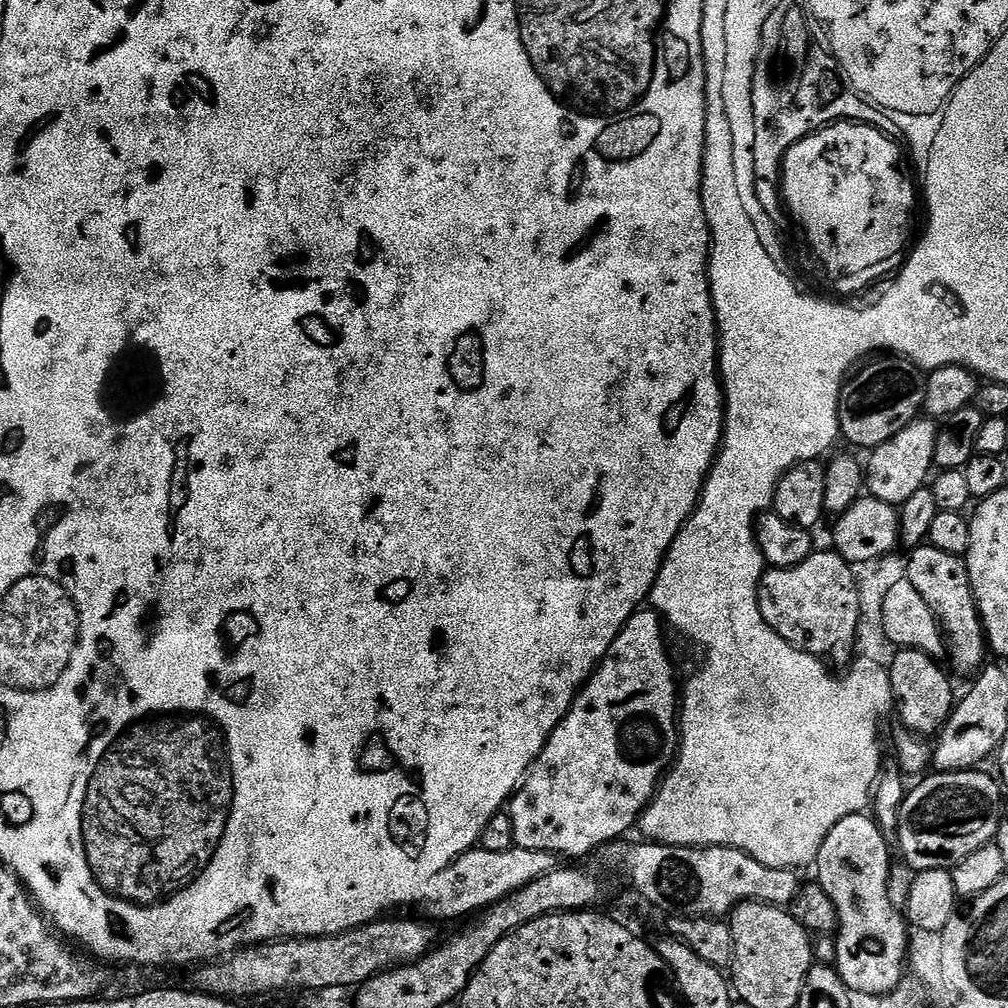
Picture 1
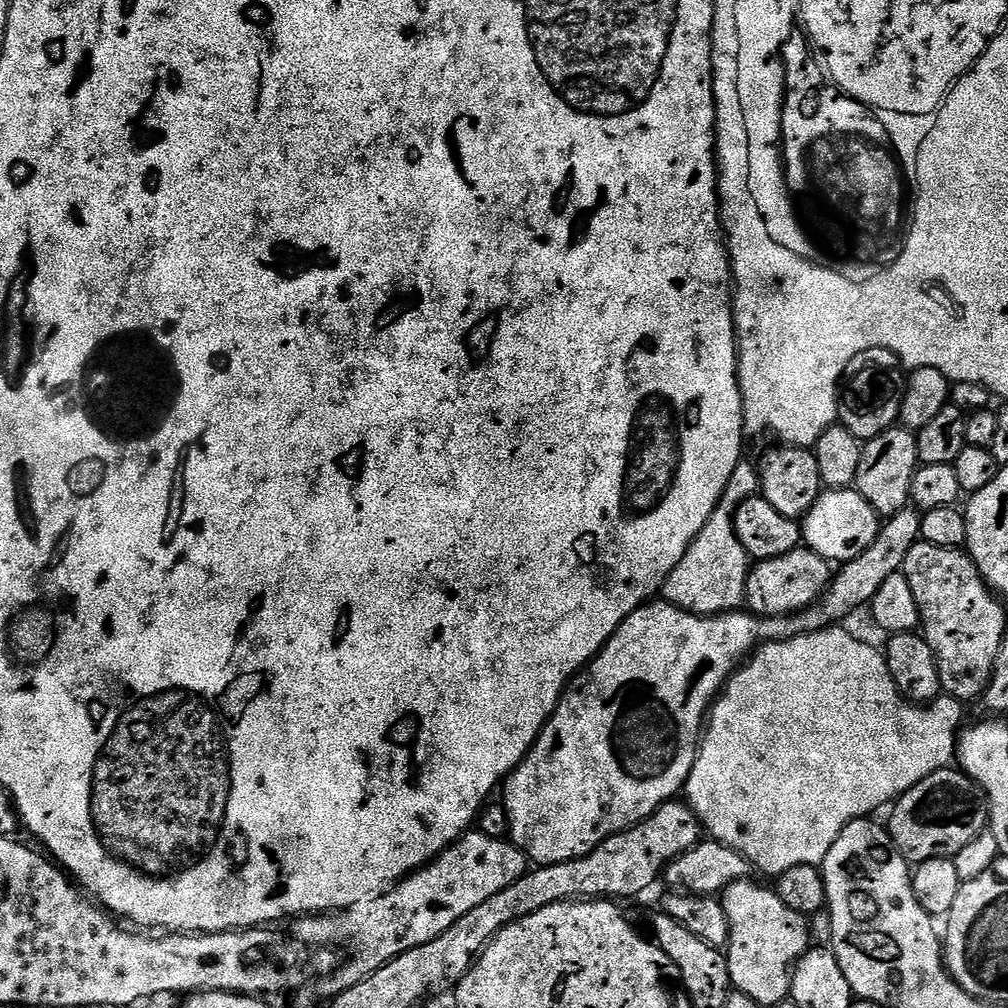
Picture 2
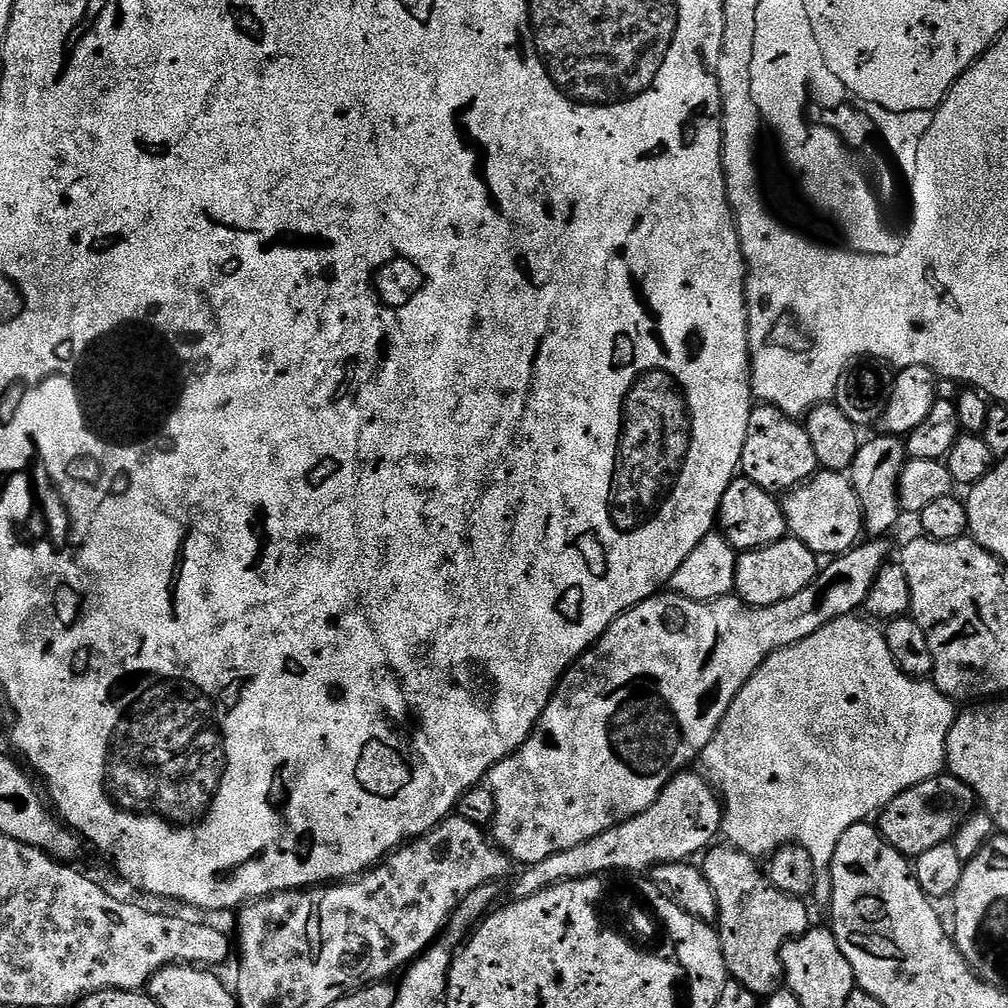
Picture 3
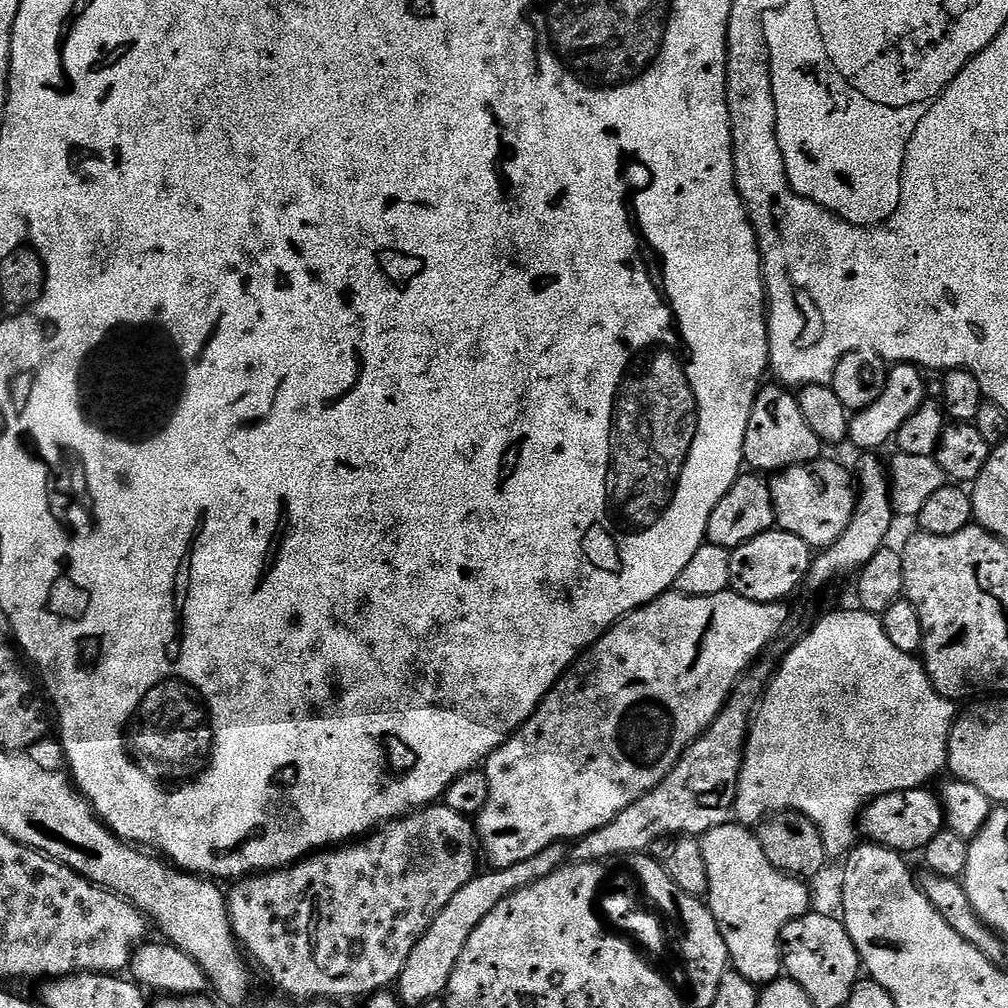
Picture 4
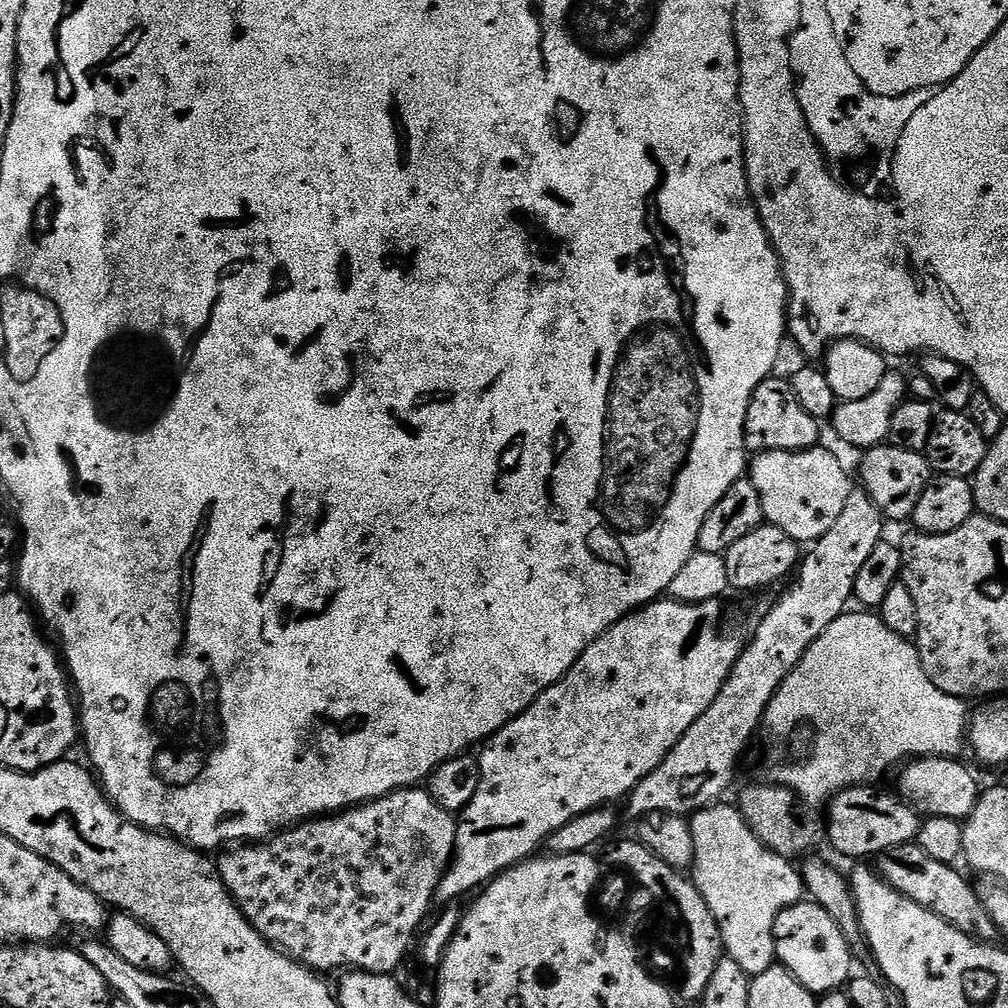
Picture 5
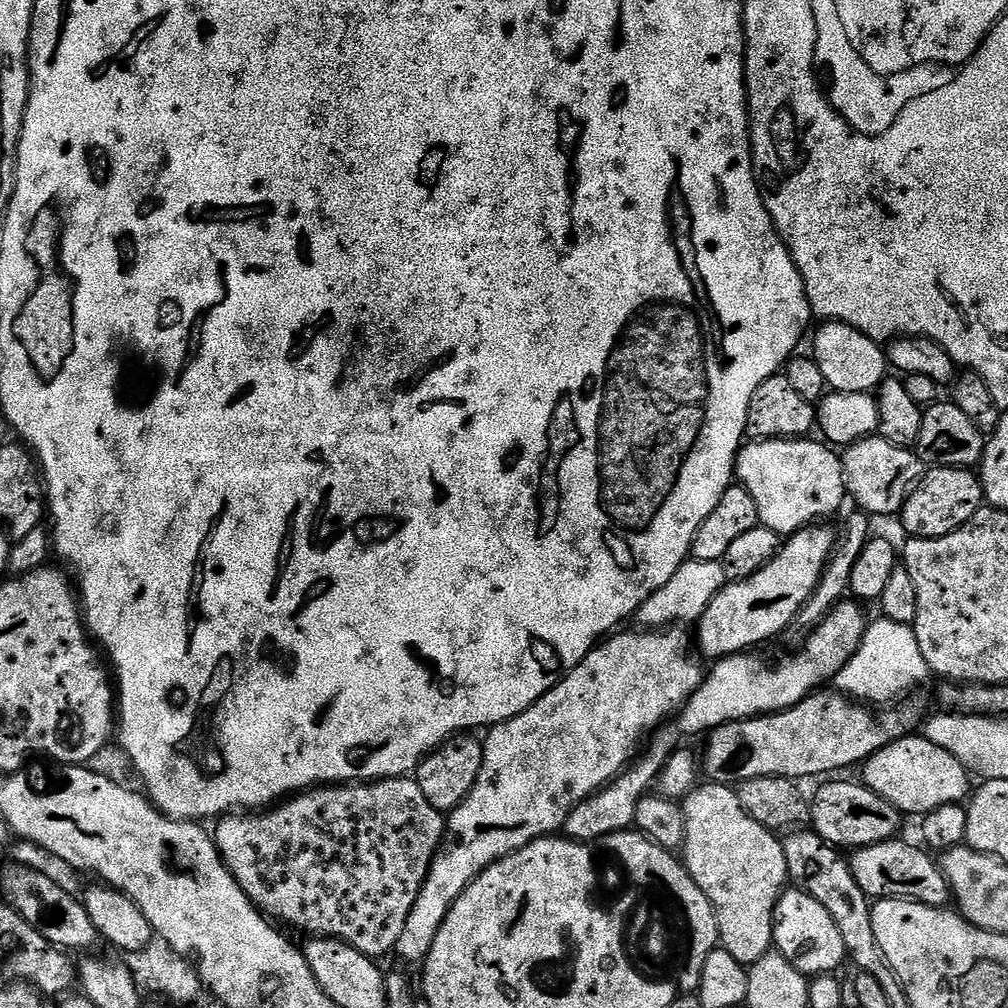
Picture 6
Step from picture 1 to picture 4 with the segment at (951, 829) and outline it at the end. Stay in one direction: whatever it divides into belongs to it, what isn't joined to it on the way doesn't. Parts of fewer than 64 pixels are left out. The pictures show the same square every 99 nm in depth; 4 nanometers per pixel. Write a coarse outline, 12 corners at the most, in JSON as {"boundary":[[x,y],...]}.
{"boundary":[[911,788],[864,805],[858,832],[901,854],[945,831],[935,791]]}

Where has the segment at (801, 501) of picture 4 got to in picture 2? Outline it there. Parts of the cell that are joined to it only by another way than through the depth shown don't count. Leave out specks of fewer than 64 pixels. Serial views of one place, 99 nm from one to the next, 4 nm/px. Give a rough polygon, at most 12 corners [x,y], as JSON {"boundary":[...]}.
{"boundary":[[855,487],[821,491],[802,540],[829,562],[858,558],[882,518]]}

